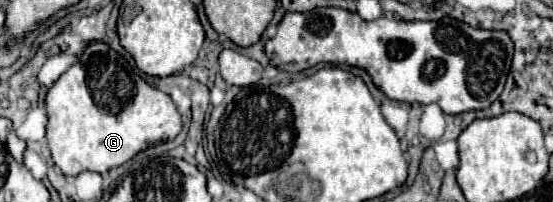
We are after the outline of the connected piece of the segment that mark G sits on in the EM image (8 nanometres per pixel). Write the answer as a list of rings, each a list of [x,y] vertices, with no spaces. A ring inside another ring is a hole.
[[[91,43],[87,45],[85,53],[79,57],[79,63],[71,65],[67,73],[59,77],[59,81],[49,89],[47,99],[47,141],[53,155],[53,163],[63,171],[63,175],[79,175],[81,171],[95,171],[107,173],[139,151],[145,151],[157,143],[171,141],[181,131],[181,115],[171,101],[171,97],[149,83],[145,83],[127,61],[123,61],[109,45],[105,43]]]

